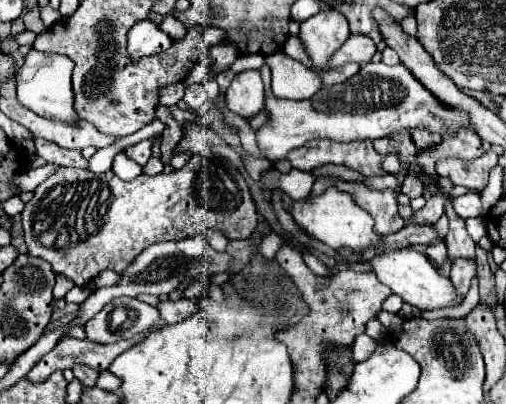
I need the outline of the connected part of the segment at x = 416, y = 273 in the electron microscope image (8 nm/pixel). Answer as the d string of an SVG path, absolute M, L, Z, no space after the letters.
M401 248L397 252L385 252L381 256L375 256L371 262L373 272L377 278L389 286L397 296L403 298L403 302L417 306L421 310L433 310L433 308L445 308L445 306L457 306L463 302L465 296L459 296L451 284L451 280L429 262L429 258L413 248Z

